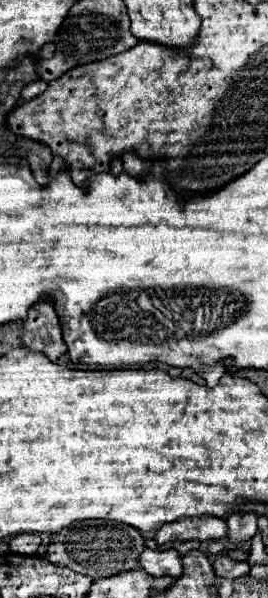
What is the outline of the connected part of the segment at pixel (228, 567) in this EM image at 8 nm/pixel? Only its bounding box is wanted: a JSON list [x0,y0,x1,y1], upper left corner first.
[213,556,249,580]

